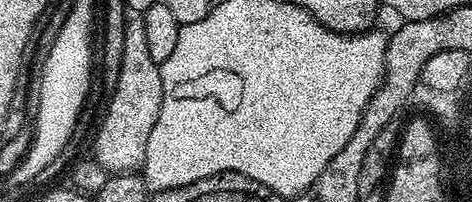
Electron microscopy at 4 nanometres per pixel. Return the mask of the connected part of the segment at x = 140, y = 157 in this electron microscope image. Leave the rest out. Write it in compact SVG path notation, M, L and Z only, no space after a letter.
M130 19L134 20L126 20L124 24L123 58L116 68L118 81L114 84L106 117L98 128L92 153L93 159L110 174L137 173L141 169L146 161L148 137L152 126L156 126L156 118L160 118L162 105L162 70L150 53L145 19Z

